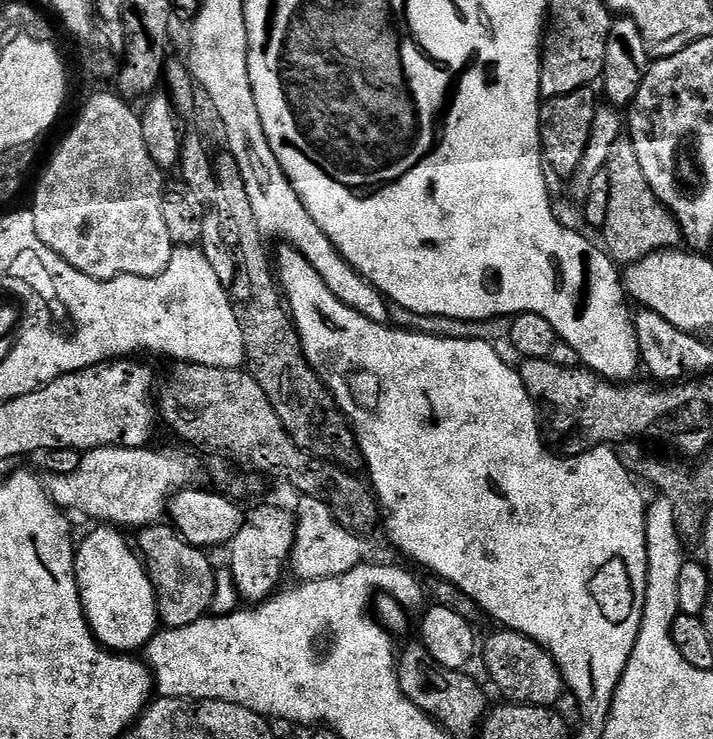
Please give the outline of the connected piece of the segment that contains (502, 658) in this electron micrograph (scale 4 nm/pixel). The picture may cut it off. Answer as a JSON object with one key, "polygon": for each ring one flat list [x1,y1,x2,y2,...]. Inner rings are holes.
{"polygon":[[496,630,488,641,483,641,482,656,484,652,484,668,488,671,490,679,496,683,505,701,526,706,550,708,559,705,559,700,566,696,566,685,560,667,554,658,538,642,520,632,511,630]]}

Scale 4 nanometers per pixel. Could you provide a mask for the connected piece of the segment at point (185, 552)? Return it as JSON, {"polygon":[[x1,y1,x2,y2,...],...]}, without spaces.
{"polygon":[[157,522,145,528,139,529,137,540,134,540,139,555,146,561,148,577,152,579,152,585,156,591,156,605,160,611,160,624,164,628,177,628,178,626,190,626,198,622,212,611,214,602,214,586,216,585,217,569,212,568,208,561,209,553,202,548,195,548,186,538,180,536,180,531,173,528,171,523]]}

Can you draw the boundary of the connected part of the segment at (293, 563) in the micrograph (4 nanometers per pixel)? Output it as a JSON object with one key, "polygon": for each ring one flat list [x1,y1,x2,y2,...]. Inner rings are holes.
{"polygon":[[300,496,297,501,298,506,294,508,295,544,292,547,290,561,291,571,293,568,297,579,306,581,337,577,363,563,365,557,361,542,363,539,344,524,340,524,324,500,316,496]]}

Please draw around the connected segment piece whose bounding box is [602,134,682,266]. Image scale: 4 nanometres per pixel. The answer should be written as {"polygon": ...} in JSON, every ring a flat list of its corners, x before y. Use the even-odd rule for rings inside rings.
{"polygon":[[626,134,610,146,607,170,610,180,609,206,602,229,602,244,608,255,617,265,627,266,655,252,675,249,682,240,676,216,656,197,654,190,650,190,650,182,646,182,646,174,642,174,642,165,634,151,634,142]]}

